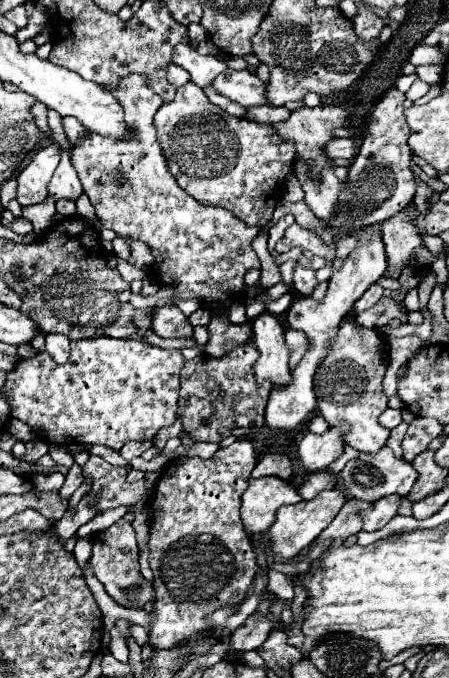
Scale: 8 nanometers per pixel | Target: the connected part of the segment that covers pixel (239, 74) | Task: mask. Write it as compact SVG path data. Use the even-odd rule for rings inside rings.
M227 69L223 75L219 75L215 79L213 87L217 93L229 97L231 101L235 101L243 107L255 107L255 105L269 103L265 97L267 83L261 81L257 75L253 75L247 69L243 69L243 71Z

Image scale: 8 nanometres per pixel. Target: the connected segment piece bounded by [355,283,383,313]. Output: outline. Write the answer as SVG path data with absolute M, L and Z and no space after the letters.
M377 283L371 285L371 287L365 291L365 295L355 303L355 313L361 313L361 311L373 307L373 305L381 299L381 295L383 295L383 287L379 287Z

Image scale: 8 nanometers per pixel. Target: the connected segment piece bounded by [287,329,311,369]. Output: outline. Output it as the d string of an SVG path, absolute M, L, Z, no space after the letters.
M289 329L287 331L287 347L289 347L289 353L291 353L291 369L303 359L303 353L307 351L307 345L311 341L307 341L305 333L299 333L297 329Z

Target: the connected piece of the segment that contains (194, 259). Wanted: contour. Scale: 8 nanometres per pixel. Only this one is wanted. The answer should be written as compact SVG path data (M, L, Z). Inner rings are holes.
M129 75L121 79L119 87L111 91L119 103L125 109L125 119L127 123L135 129L135 137L129 141L117 141L109 137L101 137L97 133L89 133L79 145L75 145L71 163L79 175L79 181L83 185L85 195L91 199L91 205L95 207L95 215L101 221L105 229L115 231L119 237L129 237L129 239L139 239L143 241L151 253L153 253L153 265L147 269L149 275L155 283L161 287L171 287L179 299L199 299L205 303L205 309L211 311L211 321L207 325L209 331L209 341L205 345L205 355L209 357L223 357L231 349L223 349L223 345L243 345L247 343L253 333L251 333L251 323L241 323L233 325L227 319L229 307L233 303L243 301L243 277L249 269L259 269L259 257L255 255L251 243L259 233L259 227L249 227L243 221L235 219L227 209L221 207L211 207L211 205L199 205L195 199L191 199L183 189L179 189L175 177L167 171L165 157L161 153L159 141L155 137L155 125L153 125L153 115L157 109L163 105L161 97L155 95L149 87L143 75Z

